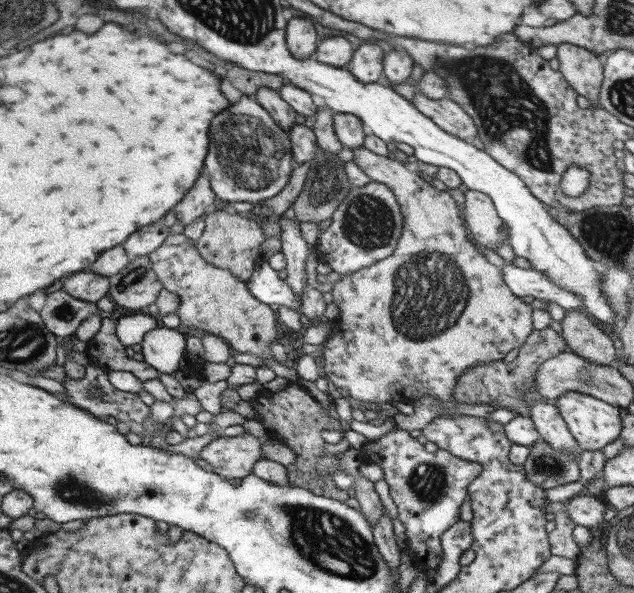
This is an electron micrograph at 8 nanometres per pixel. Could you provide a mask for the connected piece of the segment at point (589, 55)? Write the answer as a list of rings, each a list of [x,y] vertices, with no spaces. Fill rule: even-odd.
[[[569,43],[557,45],[555,57],[559,62],[558,73],[578,95],[586,97],[594,108],[599,105],[598,93],[603,80],[604,59],[591,50]]]

